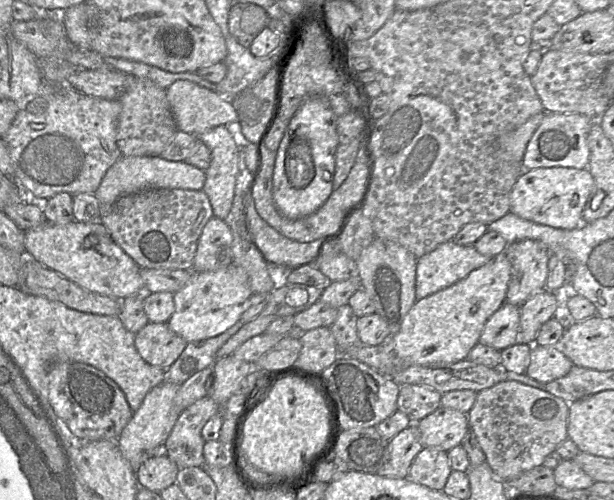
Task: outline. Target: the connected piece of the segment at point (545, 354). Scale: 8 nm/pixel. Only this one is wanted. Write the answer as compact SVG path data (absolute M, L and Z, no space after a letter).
M533 344L525 374L540 383L548 383L565 376L572 366L572 361L556 346Z

